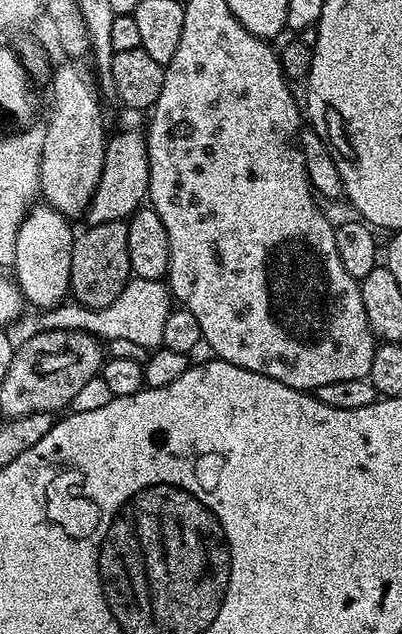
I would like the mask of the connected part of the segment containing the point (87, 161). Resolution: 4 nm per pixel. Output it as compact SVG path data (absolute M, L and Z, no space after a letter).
M62 60L62 65L53 73L53 98L49 101L49 121L44 122L43 155L39 159L39 193L44 204L70 219L80 218L88 209L99 185L99 175L103 175L103 155L105 154L105 117L101 114L102 100L92 80L85 78L80 64L72 60Z

